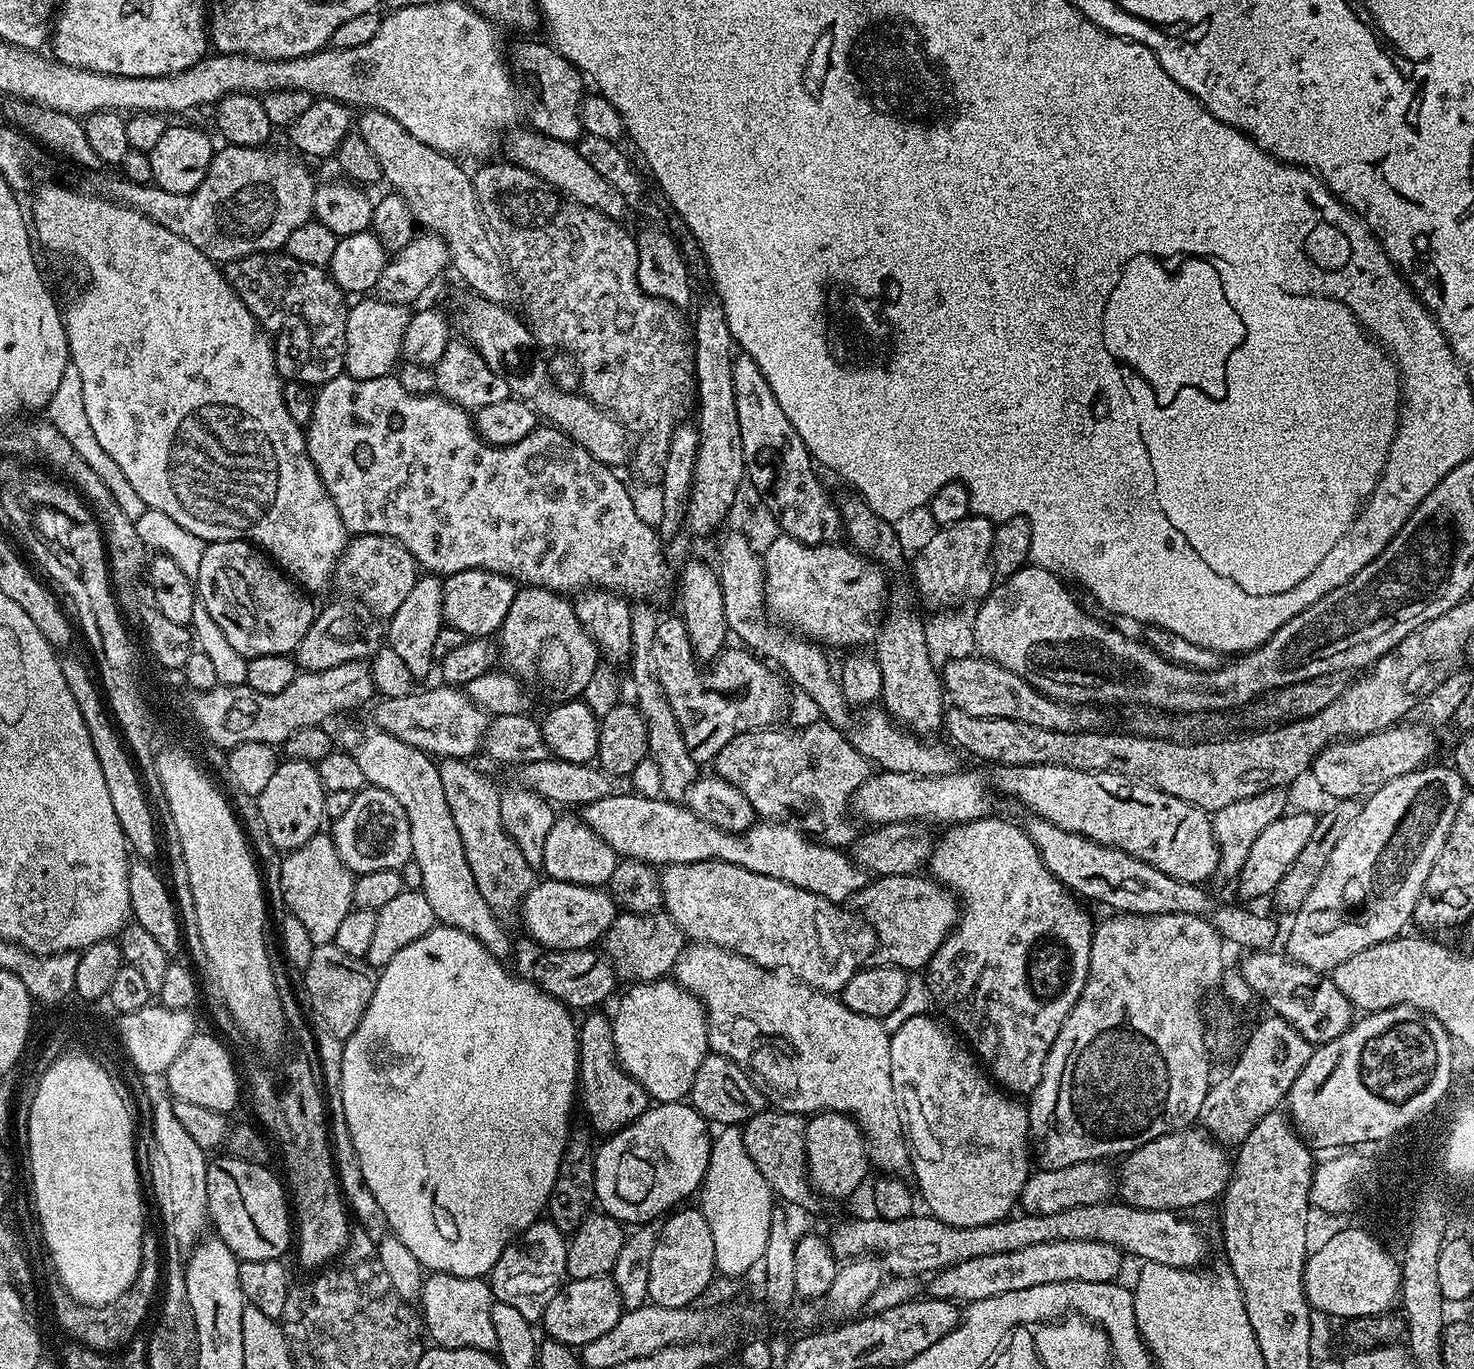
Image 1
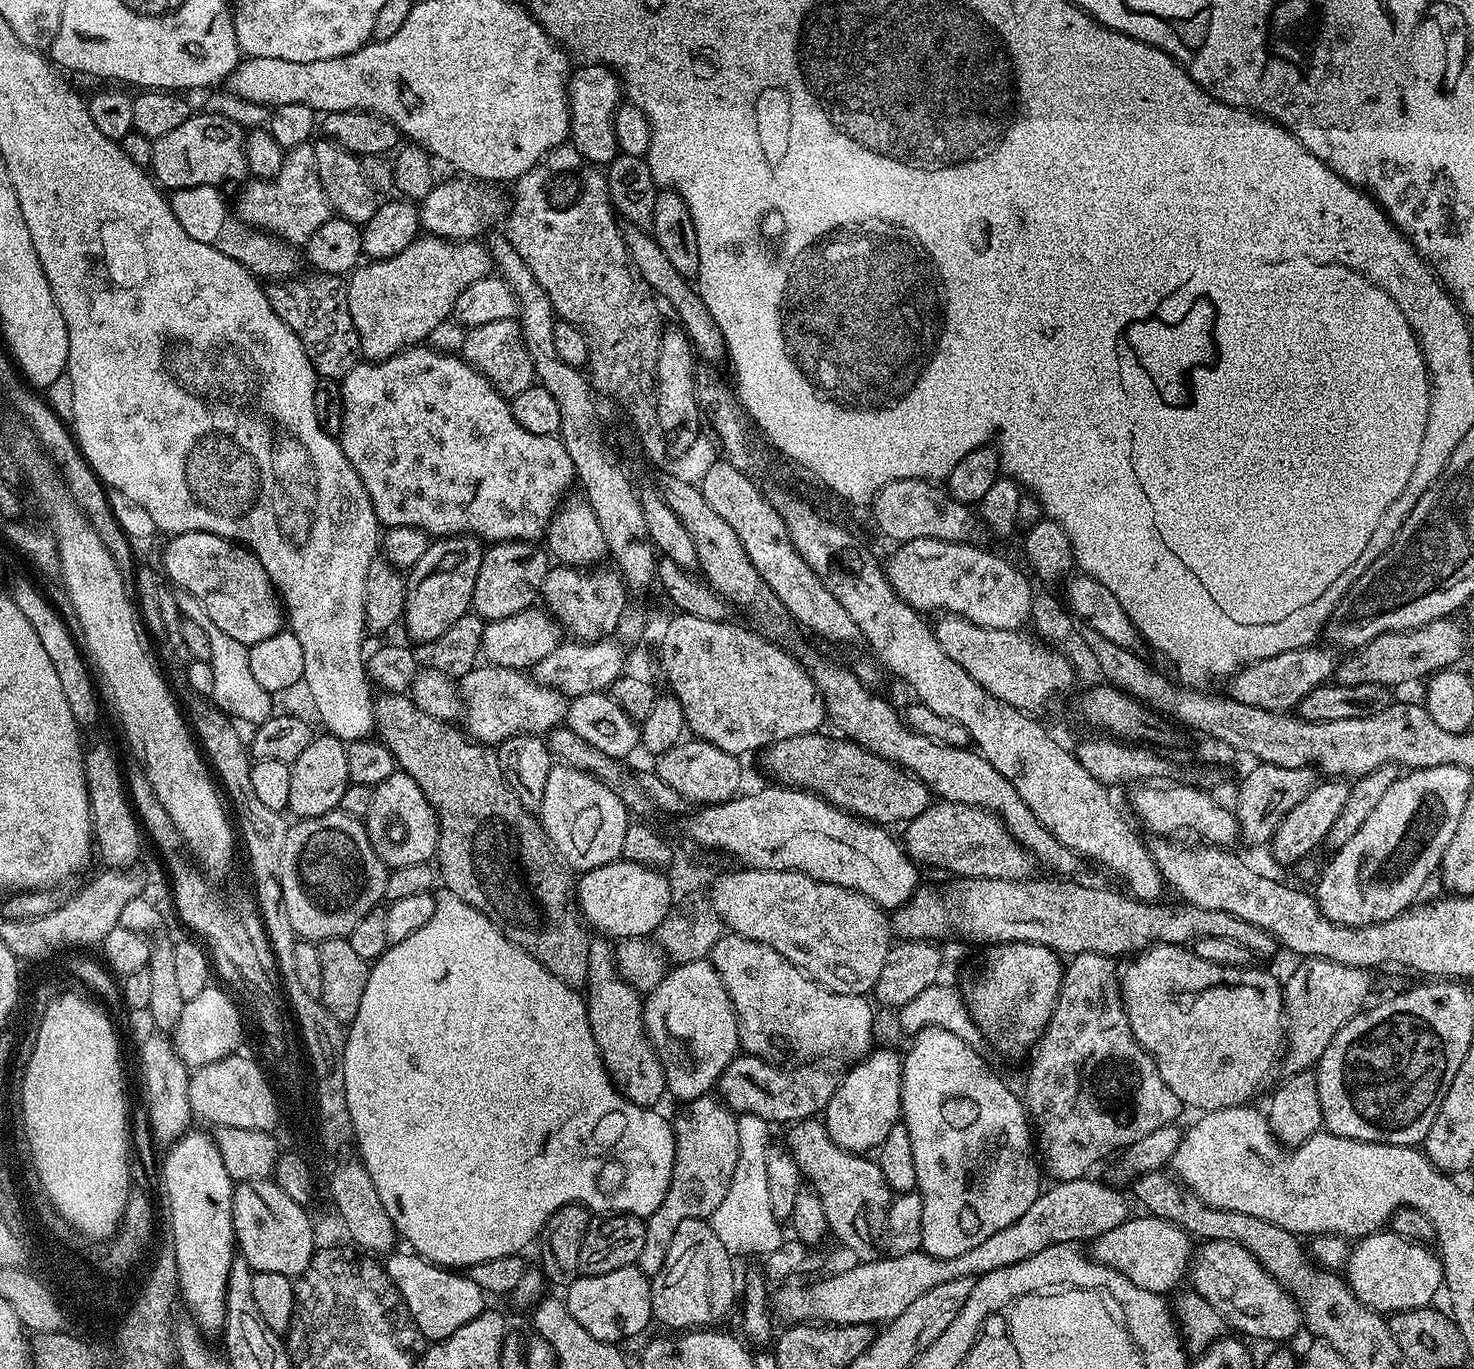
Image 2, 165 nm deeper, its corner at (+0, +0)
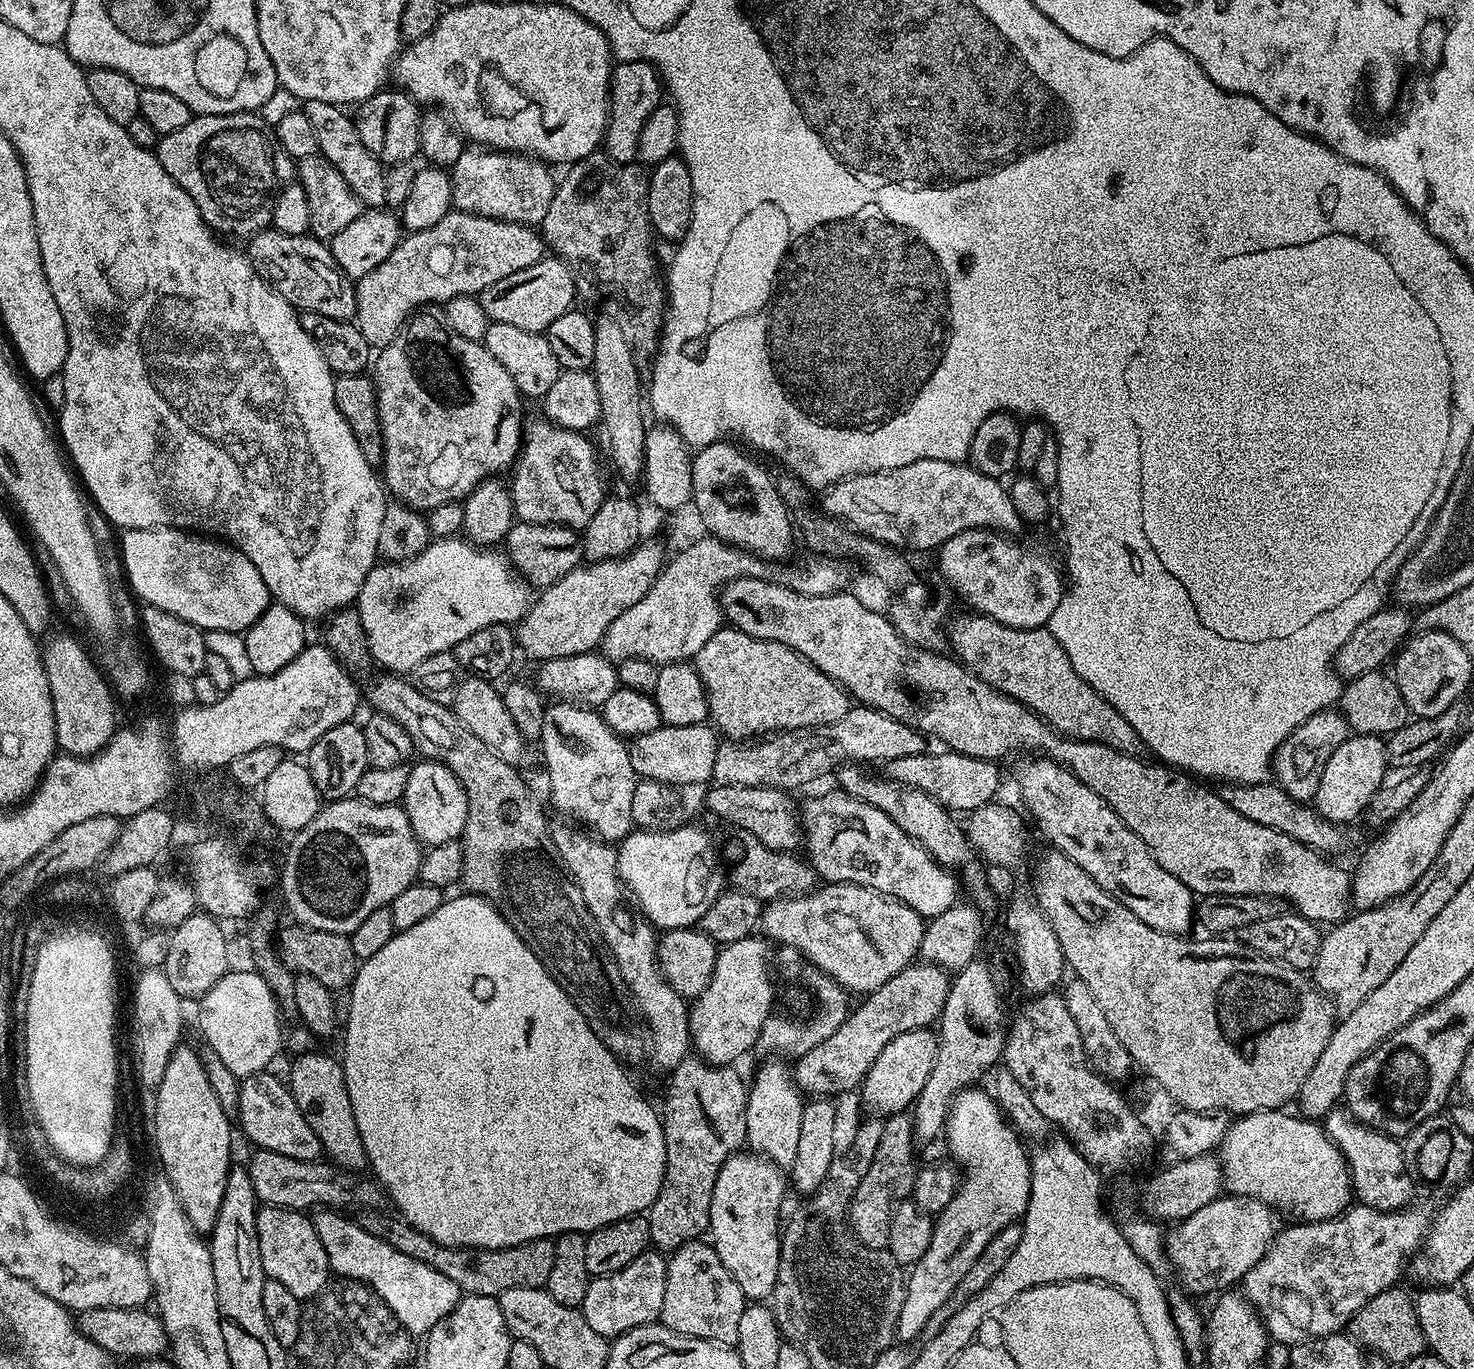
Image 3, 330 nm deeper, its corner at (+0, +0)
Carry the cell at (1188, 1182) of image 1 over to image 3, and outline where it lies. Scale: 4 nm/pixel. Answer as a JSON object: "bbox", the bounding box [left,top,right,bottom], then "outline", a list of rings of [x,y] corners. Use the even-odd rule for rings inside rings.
{"bbox":[1218,1110,1354,1222],"outline":[[[1273,1110],[1270,1112],[1251,1112],[1245,1116],[1239,1117],[1234,1123],[1231,1123],[1218,1147],[1218,1158],[1221,1162],[1221,1168],[1224,1174],[1223,1187],[1231,1195],[1245,1196],[1248,1200],[1257,1200],[1262,1202],[1277,1213],[1285,1212],[1288,1216],[1293,1216],[1292,1220],[1296,1222],[1330,1220],[1341,1215],[1353,1203],[1354,1193],[1352,1190],[1352,1176],[1348,1173],[1348,1163],[1344,1155],[1334,1146],[1334,1142],[1325,1134],[1323,1127],[1319,1123],[1313,1122],[1299,1114],[1291,1116],[1288,1110]]]}

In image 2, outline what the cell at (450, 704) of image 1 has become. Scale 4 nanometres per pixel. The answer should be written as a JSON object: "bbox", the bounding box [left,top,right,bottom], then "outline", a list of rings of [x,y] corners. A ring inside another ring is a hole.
{"bbox":[458,663,569,746],"outline":[[[485,663],[483,666],[470,670],[470,674],[459,677],[458,687],[460,696],[464,699],[463,727],[466,729],[467,735],[480,744],[498,746],[511,736],[548,734],[553,728],[561,727],[568,715],[569,697],[563,696],[557,688],[538,683],[527,671],[518,668],[499,668]]]}

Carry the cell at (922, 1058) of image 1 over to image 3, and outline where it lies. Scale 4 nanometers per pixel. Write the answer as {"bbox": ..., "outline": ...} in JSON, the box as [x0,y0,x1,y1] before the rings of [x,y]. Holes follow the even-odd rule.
{"bbox":[896,1086,1032,1341],"outline":[[[980,1086],[963,1088],[952,1097],[942,1136],[948,1139],[951,1159],[962,1169],[962,1179],[954,1198],[935,1217],[926,1254],[922,1254],[907,1273],[904,1301],[896,1323],[896,1334],[901,1341],[912,1340],[927,1329],[934,1310],[952,1297],[958,1282],[962,1282],[962,1274],[974,1266],[974,1258],[986,1250],[990,1238],[994,1238],[998,1230],[1017,1223],[1030,1202],[1032,1162],[1029,1153],[1026,1148],[1024,1152],[1021,1137],[1008,1123],[999,1104]]]}

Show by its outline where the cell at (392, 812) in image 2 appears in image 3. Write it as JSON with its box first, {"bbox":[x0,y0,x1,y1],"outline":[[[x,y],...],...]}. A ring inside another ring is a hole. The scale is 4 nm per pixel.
{"bbox":[402,759,468,846],"outline":[[[417,759],[408,770],[402,807],[421,845],[431,846],[463,837],[468,809],[466,790],[445,764],[436,760]]]}

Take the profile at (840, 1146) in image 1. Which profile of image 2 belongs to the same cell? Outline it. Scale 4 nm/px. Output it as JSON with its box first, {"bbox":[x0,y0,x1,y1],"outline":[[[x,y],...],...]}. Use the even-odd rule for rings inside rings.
{"bbox":[822,1048,904,1154],"outline":[[[879,1048],[849,1067],[852,1069],[837,1083],[834,1098],[830,1098],[822,1113],[824,1129],[832,1141],[847,1152],[868,1154],[879,1149],[880,1144],[886,1142],[886,1134],[890,1134],[890,1130],[902,1120],[900,1095],[904,1061],[899,1051]]]}

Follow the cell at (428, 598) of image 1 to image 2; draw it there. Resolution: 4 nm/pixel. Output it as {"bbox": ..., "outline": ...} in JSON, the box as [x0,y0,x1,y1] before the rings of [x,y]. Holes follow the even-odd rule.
{"bbox":[402,534,485,646],"outline":[[[471,534],[445,536],[433,539],[429,543],[426,554],[422,554],[422,558],[418,558],[418,562],[406,576],[408,589],[404,603],[402,628],[408,631],[409,638],[407,637],[407,639],[409,641],[417,640],[424,646],[431,645],[432,641],[442,638],[442,634],[446,634],[446,630],[450,630],[450,626],[454,626],[454,622],[458,622],[458,618],[469,615],[474,598],[474,582],[478,582],[478,566],[482,566],[485,551],[485,545]]]}

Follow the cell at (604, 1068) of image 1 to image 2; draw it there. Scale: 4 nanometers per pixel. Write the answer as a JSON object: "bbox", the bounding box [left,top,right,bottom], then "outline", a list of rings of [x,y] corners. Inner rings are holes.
{"bbox":[586,934,668,1109],"outline":[[[603,934],[590,939],[586,1003],[590,1034],[598,1046],[604,1068],[612,1085],[630,1102],[643,1108],[655,1109],[660,1099],[665,1099],[668,1087],[656,1049],[644,1033],[644,1005],[641,993],[635,992],[620,976],[616,968],[616,949],[613,941]]]}

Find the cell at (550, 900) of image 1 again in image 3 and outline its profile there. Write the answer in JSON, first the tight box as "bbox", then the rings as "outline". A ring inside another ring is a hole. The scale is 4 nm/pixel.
{"bbox":[616,822,726,930],"outline":[[[691,822],[668,832],[633,830],[619,841],[616,869],[620,882],[636,899],[635,907],[657,930],[691,928],[710,910],[710,906],[726,888],[726,872],[720,869],[722,856],[712,845],[712,836]]]}

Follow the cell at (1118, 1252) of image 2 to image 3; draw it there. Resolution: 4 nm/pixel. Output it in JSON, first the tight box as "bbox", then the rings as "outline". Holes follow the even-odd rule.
{"bbox":[1166,1194,1278,1297],"outline":[[[1224,1194],[1206,1206],[1202,1206],[1202,1210],[1190,1214],[1190,1218],[1179,1221],[1173,1227],[1176,1229],[1173,1232],[1169,1231],[1166,1236],[1166,1260],[1170,1268],[1172,1264],[1177,1278],[1180,1279],[1179,1287],[1185,1293],[1196,1297],[1204,1296],[1207,1292],[1216,1294],[1239,1285],[1247,1272],[1262,1259],[1276,1239],[1278,1233],[1276,1219],[1278,1219],[1277,1213],[1262,1202],[1248,1200],[1245,1196]]]}

